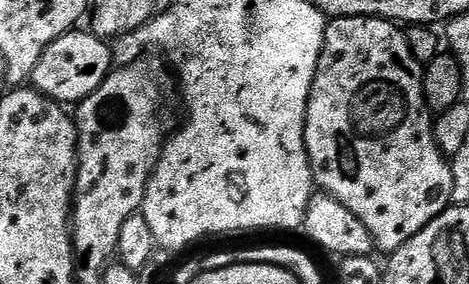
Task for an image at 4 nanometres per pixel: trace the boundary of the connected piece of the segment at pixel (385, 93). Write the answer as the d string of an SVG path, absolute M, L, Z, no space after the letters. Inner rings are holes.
M334 18L329 21L324 37L324 51L316 69L308 101L308 111L304 117L304 139L315 185L323 193L333 194L339 202L346 204L346 208L350 208L350 212L354 212L354 216L358 216L358 220L362 220L362 224L366 224L366 232L370 232L373 247L377 251L381 250L384 256L395 254L413 236L422 232L422 228L426 228L426 224L430 224L441 212L453 205L452 164L438 148L434 122L424 105L424 66L414 56L414 52L410 52L408 35L395 22L387 22L381 18Z

